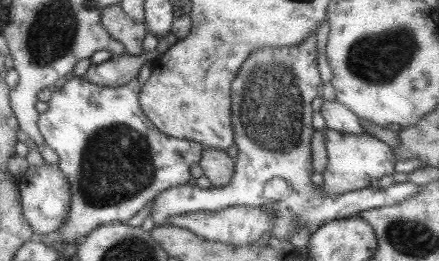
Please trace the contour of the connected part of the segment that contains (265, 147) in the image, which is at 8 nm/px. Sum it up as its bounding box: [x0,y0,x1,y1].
[150,33,421,239]

